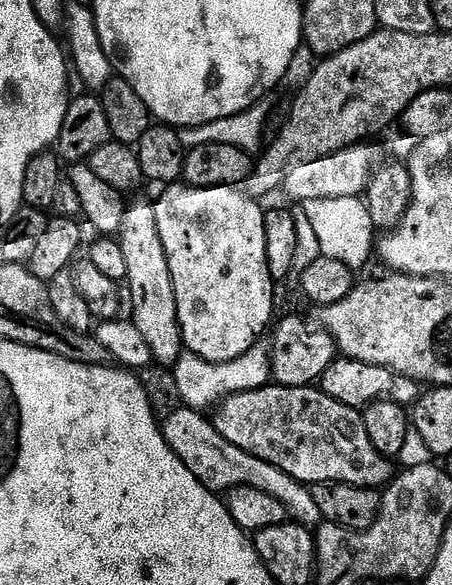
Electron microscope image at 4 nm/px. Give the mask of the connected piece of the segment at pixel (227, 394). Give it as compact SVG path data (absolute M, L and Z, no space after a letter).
M264 345L252 346L243 356L230 362L208 362L188 352L182 353L176 366L172 367L173 382L181 393L181 398L186 407L202 412L216 407L230 398L232 394L241 394L245 390L257 390L261 386L270 385L271 382L271 354Z

